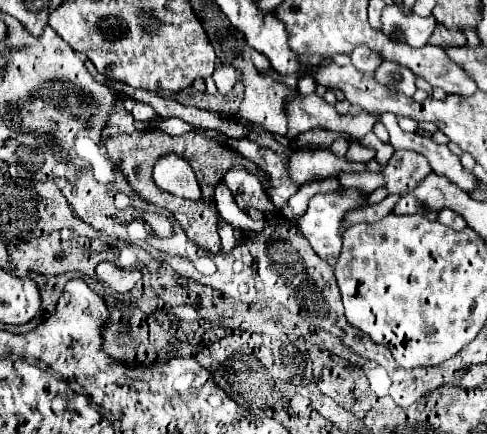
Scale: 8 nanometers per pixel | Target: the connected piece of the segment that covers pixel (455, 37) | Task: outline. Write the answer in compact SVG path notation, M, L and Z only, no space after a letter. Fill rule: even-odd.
M436 25L432 37L428 39L428 45L438 47L462 47L466 43L466 37L458 29L448 29L444 25Z

